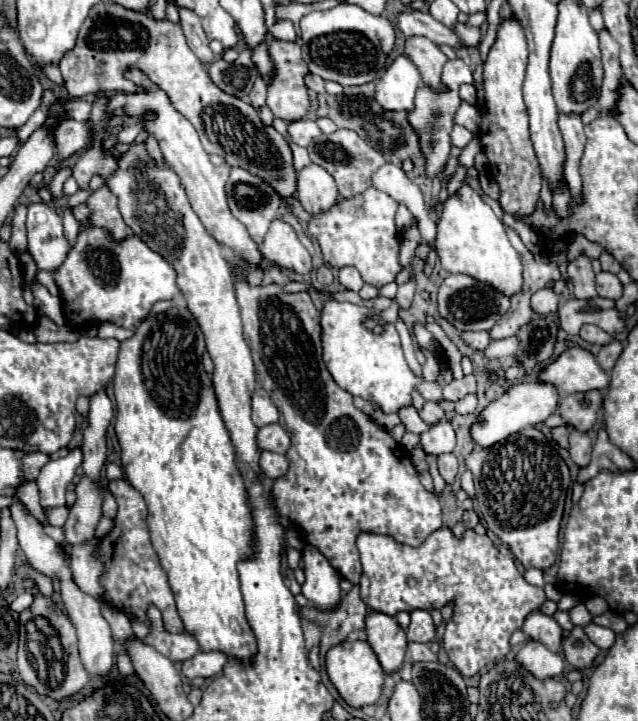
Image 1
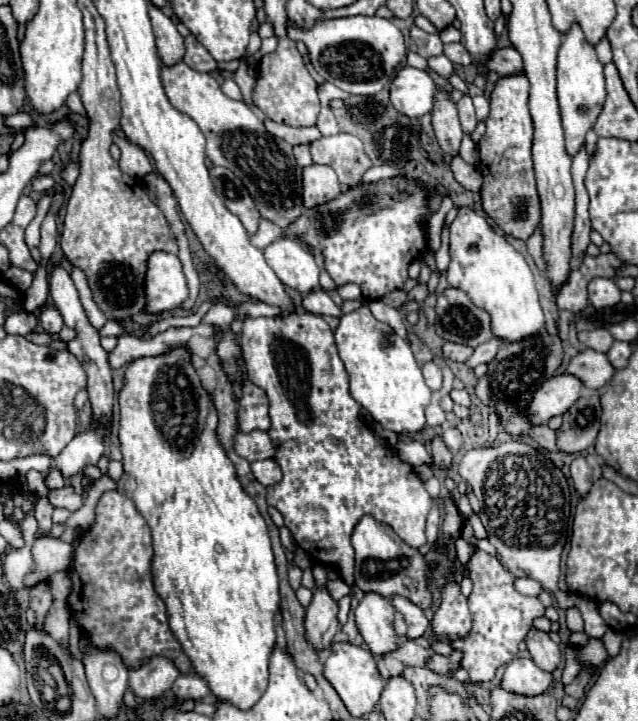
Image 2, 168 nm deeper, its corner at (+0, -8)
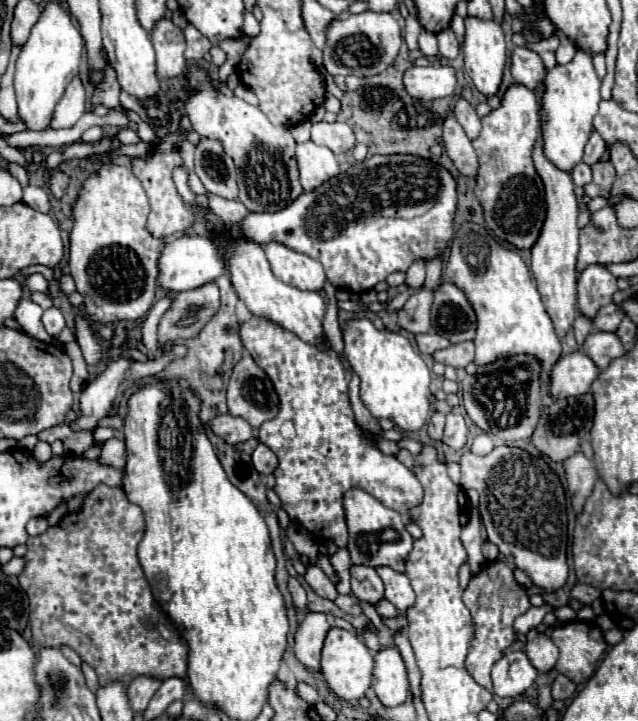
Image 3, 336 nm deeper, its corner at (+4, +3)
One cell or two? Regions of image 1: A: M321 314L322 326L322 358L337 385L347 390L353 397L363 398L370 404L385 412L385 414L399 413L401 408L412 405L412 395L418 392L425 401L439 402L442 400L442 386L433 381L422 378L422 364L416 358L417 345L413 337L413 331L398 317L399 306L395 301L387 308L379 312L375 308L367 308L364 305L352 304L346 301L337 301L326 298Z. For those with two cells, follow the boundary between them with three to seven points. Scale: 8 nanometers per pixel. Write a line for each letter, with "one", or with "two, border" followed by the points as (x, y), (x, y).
A: two, border (398, 317), (395, 320), (395, 329), (399, 336), (405, 361), (415, 374), (420, 375)

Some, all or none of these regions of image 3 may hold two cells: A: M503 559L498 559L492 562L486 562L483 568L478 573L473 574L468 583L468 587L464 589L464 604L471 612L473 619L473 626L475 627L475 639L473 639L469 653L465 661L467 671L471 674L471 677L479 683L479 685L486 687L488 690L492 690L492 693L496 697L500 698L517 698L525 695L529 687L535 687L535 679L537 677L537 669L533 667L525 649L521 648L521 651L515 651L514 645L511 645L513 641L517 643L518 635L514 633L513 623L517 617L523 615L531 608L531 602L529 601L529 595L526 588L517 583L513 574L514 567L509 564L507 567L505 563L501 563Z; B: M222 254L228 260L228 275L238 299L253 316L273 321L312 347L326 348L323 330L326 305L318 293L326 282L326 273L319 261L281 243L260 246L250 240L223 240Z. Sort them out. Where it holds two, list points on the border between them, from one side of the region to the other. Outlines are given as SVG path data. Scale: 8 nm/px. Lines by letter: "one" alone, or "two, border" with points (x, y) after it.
A: two, border (513, 648), (508, 649), (492, 665), (489, 673), (492, 689)
B: two, border (262, 246), (271, 271), (280, 280), (300, 290), (317, 292)

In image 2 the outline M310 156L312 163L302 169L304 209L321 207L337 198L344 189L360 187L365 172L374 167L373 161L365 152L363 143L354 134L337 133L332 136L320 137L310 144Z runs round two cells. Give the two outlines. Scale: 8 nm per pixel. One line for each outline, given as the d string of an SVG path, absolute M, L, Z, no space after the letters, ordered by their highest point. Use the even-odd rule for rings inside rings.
M337 133L320 137L310 144L312 163L333 168L343 189L360 187L373 161L354 134Z
M311 163L302 169L302 203L304 209L321 207L343 191L333 168Z

